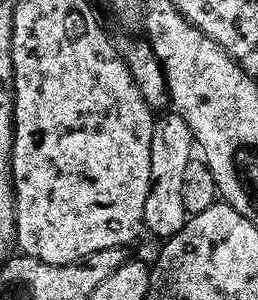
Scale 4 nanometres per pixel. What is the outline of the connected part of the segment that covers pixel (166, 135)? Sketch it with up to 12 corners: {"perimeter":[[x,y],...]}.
{"perimeter":[[173,110],[154,121],[143,229],[169,238],[185,226],[180,195],[196,152]]}

